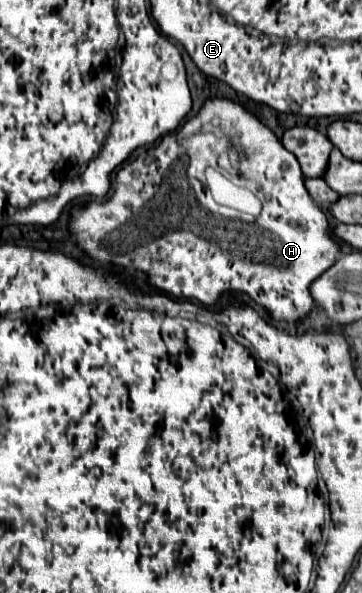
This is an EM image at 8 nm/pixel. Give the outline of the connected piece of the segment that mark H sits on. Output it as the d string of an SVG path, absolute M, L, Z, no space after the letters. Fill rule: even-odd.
M209 100L193 120L139 154L135 162L125 164L115 176L115 192L107 202L73 208L69 230L77 238L77 244L95 260L125 270L139 270L163 294L179 300L197 300L205 306L211 306L223 294L243 294L261 304L275 322L291 322L317 308L309 294L309 284L339 258L339 242L331 236L325 212L307 196L303 178L295 156L253 114L231 100ZM209 134L225 144L217 148L215 140L209 140ZM225 148L229 152L237 150L239 176L257 186L255 196L263 204L259 218L219 206L209 188L205 188L205 170L217 166L213 160Z

